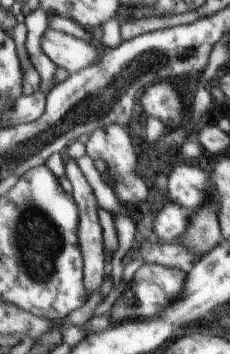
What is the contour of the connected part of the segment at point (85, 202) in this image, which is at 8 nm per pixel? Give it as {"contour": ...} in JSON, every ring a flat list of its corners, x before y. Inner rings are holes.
{"contour":[[66,157,64,165,65,176,73,186,75,202,81,211,78,245,81,247,82,261,86,263,86,287,95,297,104,279,105,259,102,228,98,219,99,205,76,161]]}

